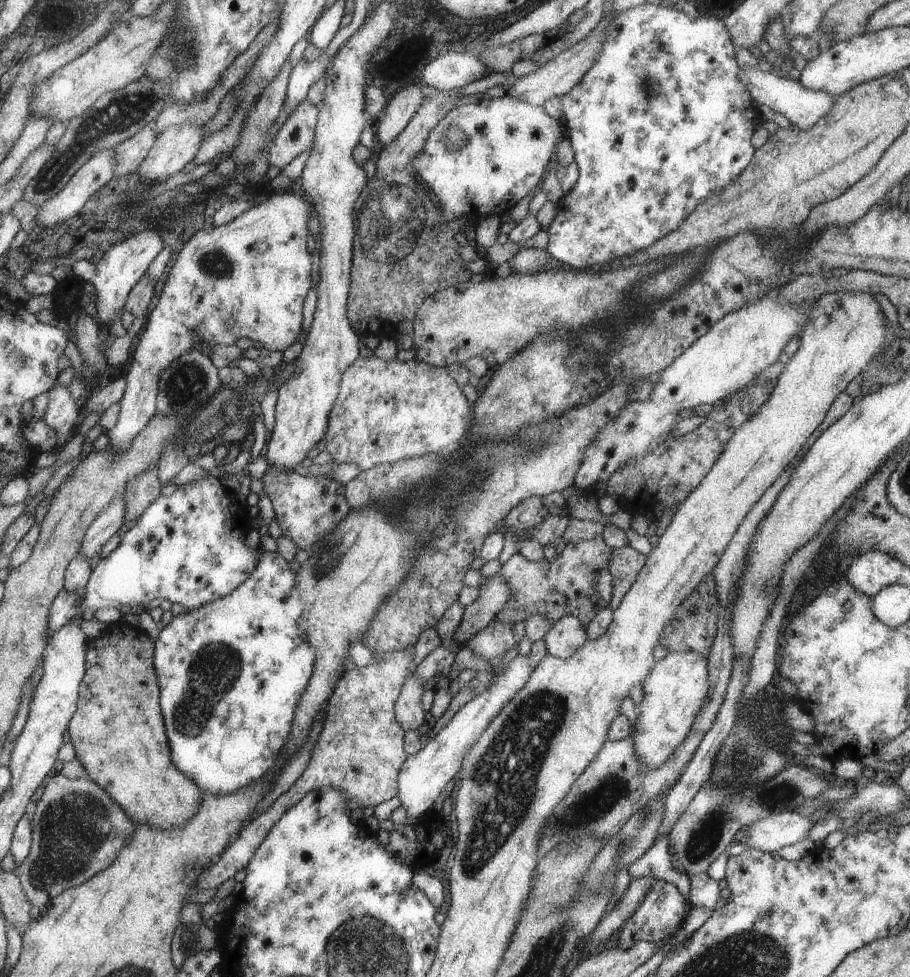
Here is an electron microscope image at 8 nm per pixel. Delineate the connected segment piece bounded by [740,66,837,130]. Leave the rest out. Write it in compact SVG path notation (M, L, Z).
M758 66L740 69L741 80L749 88L759 105L766 104L770 110L786 116L791 125L798 126L800 130L810 130L822 116L826 116L837 102L837 97L824 91L809 89L800 80L790 77L780 77L778 74L762 72Z

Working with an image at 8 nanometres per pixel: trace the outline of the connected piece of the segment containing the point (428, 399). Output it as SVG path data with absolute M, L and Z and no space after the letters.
M373 355L368 359L362 357L356 359L356 362L347 368L343 376L342 387L331 412L330 424L327 428L327 434L325 435L327 442L326 450L333 456L333 464L335 466L342 464L342 462L353 462L354 464L358 464L362 471L365 471L379 464L392 464L398 462L400 459L420 457L424 456L424 454L436 454L436 452L440 452L440 450L446 448L446 446L458 444L458 440L464 438L470 430L472 430L472 406L470 406L470 402L464 398L460 386L458 386L458 384L452 380L452 376L446 372L446 367L430 366L427 362L416 362L416 359L404 362L398 362L398 359L395 359L393 362L387 363L376 355Z

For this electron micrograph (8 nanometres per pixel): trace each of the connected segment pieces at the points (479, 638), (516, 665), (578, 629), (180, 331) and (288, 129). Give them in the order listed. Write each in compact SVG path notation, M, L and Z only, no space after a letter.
M494 620L483 631L472 636L467 645L477 655L487 658L487 661L495 656L503 658L516 642L511 627Z
M516 655L502 674L496 673L497 679L493 685L482 691L460 710L436 734L432 735L423 748L413 755L408 755L399 772L399 794L401 806L406 810L407 818L414 823L420 821L424 812L433 809L437 798L444 792L448 783L461 770L463 758L474 746L482 731L492 722L492 719L514 698L514 695L526 684L534 670L528 664L529 656Z
M563 616L551 625L549 632L543 637L548 655L569 659L579 648L586 646L588 641L586 626L575 616Z
M302 191L276 192L228 224L214 226L208 223L184 244L168 272L156 307L146 316L142 336L134 343L125 378L125 393L119 402L119 417L114 429L107 432L110 445L118 452L128 450L139 432L156 415L162 372L192 351L196 342L208 342L208 346L232 346L240 338L250 338L252 342L262 342L268 350L283 352L294 344L302 330L302 302L313 283L310 276L312 256L306 250L310 214L312 202Z
M307 98L289 111L269 145L269 164L284 168L294 157L308 150L315 142L316 122L319 122L318 108Z

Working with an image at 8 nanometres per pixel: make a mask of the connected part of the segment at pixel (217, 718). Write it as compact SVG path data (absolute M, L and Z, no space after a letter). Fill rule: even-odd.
M260 548L261 558L257 563L251 578L242 586L236 588L225 597L205 604L203 607L186 610L185 613L174 617L158 634L155 641L156 668L160 668L160 686L164 688L164 720L168 720L167 739L172 740L171 759L176 760L176 768L184 772L184 776L191 777L195 784L204 792L215 795L232 794L239 788L248 787L256 783L266 772L276 764L280 754L284 752L287 739L293 732L295 712L301 702L301 697L308 686L313 666L316 660L315 653L307 643L306 631L302 628L305 620L304 607L296 578L288 566L285 557L277 552L264 551Z

